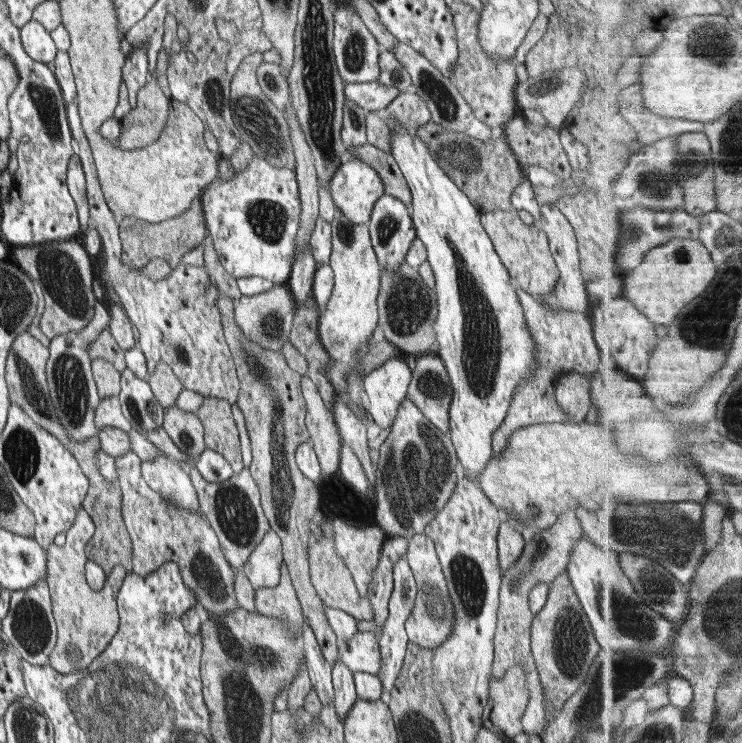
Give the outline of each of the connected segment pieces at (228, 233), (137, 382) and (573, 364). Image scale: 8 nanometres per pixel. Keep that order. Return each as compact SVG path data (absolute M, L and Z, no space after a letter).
M253 155L253 159L249 161L249 165L244 170L239 170L230 180L221 180L218 177L213 180L201 193L201 201L203 204L203 213L205 216L205 223L207 224L208 234L212 237L213 247L217 252L219 261L228 274L235 276L237 279L246 276L260 276L266 280L273 281L276 284L286 283L289 279L293 262L295 261L296 235L300 224L301 200L299 197L299 184L295 171L292 168L278 168L268 161Z
M128 368L121 373L120 395L117 398L124 416L130 422L131 429L136 430L138 433L145 436L146 431L163 424L163 412L165 409L157 402L147 379L137 378L136 374L132 370L128 370Z
M515 286L515 291L523 308L528 331L536 343L536 349L538 349L536 359L538 359L538 367L540 368L533 372L534 380L522 382L516 388L516 392L512 396L512 404L510 404L502 424L492 435L491 445L494 455L500 455L505 450L512 433L519 428L538 423L565 422L567 416L554 400L554 389L558 385L559 376L563 376L565 372L588 374L597 371L615 372L620 369L614 358L610 362L604 354L600 354L591 334L591 320L588 312L578 312L577 310L566 312L561 308L551 308L542 296L532 296L517 286Z

